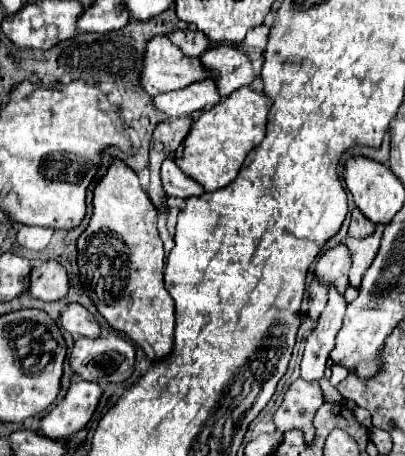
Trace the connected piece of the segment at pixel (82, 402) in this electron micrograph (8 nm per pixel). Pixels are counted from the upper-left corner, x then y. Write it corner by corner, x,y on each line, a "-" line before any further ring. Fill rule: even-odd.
74,380
56,408
42,416
38,432
54,440
66,440
90,422
100,396
102,388
96,382

